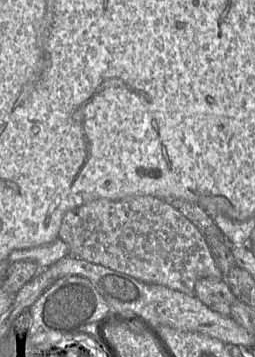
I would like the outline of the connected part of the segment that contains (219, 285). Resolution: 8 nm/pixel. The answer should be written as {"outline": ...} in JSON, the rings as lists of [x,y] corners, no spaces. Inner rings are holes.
{"outline":[[[200,278],[195,283],[195,296],[211,310],[230,316],[236,297],[224,279]]]}

